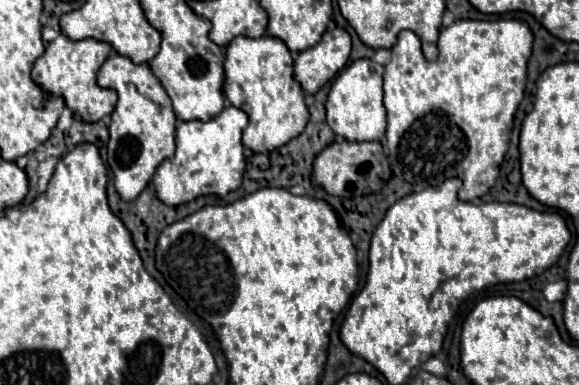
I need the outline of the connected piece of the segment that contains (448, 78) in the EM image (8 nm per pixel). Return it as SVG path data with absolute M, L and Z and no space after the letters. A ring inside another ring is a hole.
M501 18L501 20L455 20L451 26L441 30L439 36L439 56L437 60L429 62L423 52L421 52L421 40L415 32L411 30L401 30L399 32L399 40L397 44L391 48L393 50L393 58L391 62L385 66L385 108L387 108L387 150L389 150L389 162L393 168L395 176L401 176L403 180L407 180L409 184L417 186L417 184L425 184L425 186L437 186L443 180L457 176L463 180L463 186L459 190L461 200L471 202L483 194L487 194L487 190L495 184L499 170L501 170L501 162L505 158L505 152L509 148L509 132L511 132L511 122L515 116L515 110L519 106L519 102L523 100L523 92L525 92L525 82L527 82L527 60L531 56L531 46L533 46L533 34L529 30L529 26L521 20L515 18Z

